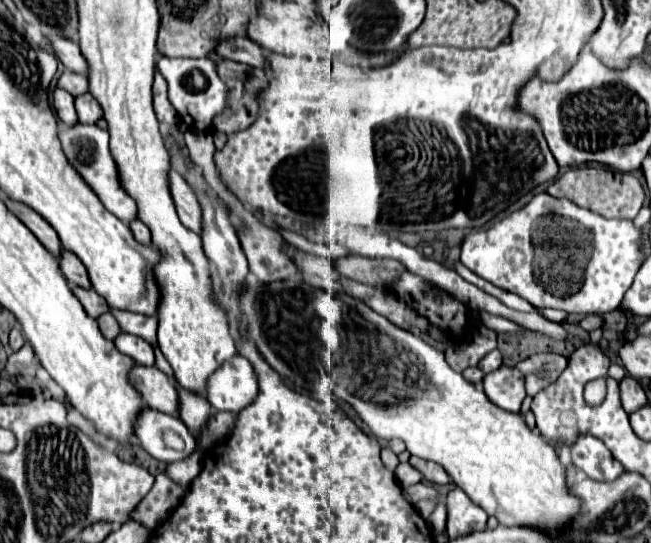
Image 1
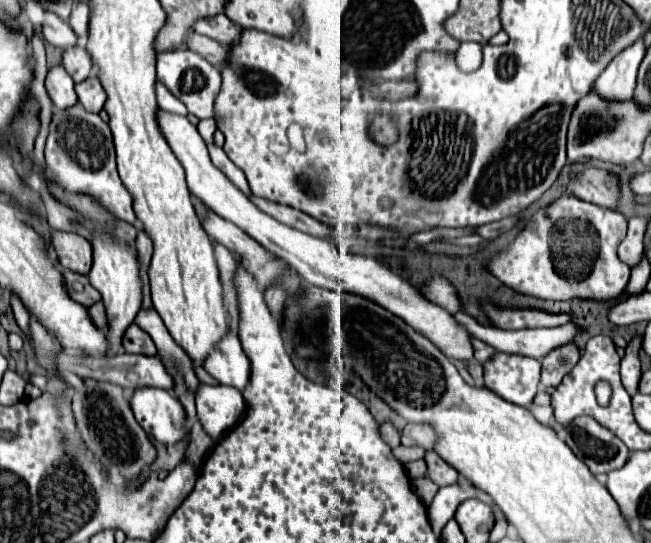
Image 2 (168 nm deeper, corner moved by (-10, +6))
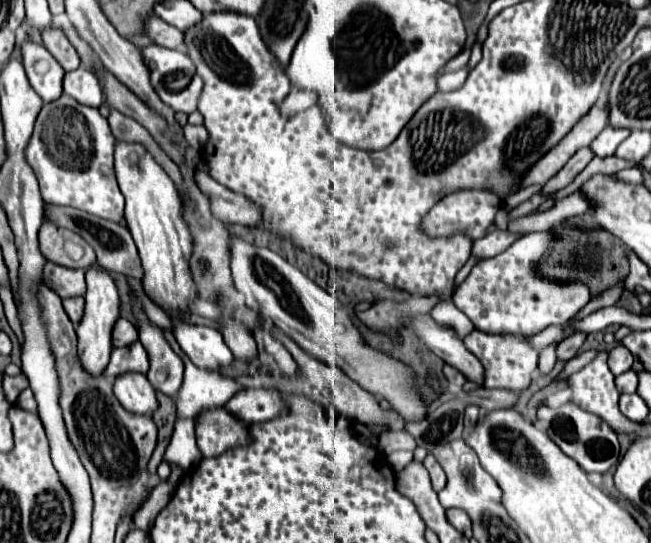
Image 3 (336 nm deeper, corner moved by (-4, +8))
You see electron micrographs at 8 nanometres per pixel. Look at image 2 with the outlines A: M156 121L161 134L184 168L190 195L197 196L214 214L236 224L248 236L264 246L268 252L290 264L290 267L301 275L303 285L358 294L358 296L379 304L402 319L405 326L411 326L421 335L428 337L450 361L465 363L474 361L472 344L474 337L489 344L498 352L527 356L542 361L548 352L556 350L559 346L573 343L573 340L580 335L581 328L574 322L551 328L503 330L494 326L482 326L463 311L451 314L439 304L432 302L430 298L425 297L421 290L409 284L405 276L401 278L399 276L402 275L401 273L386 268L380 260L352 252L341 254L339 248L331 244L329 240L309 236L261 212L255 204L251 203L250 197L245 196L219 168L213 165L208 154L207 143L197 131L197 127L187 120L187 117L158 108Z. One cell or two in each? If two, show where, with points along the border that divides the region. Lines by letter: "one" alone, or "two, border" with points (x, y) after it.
A: two, border (454, 314), (454, 317), (473, 337)

